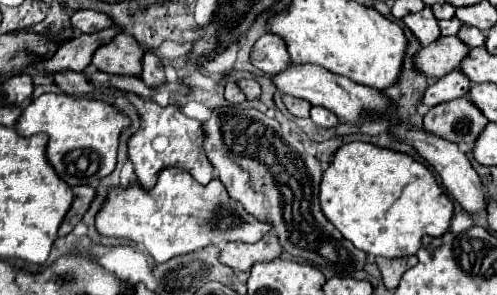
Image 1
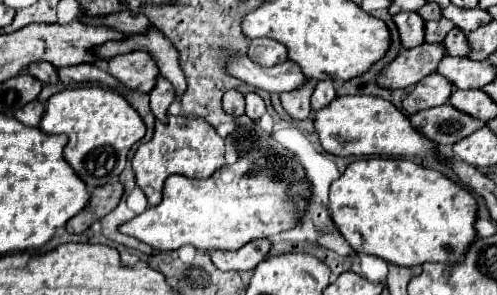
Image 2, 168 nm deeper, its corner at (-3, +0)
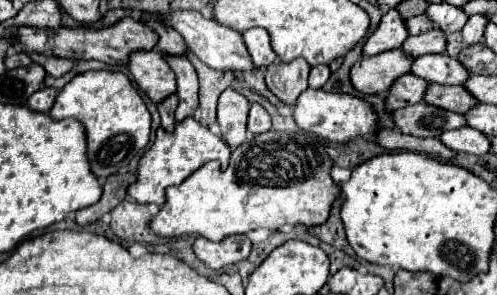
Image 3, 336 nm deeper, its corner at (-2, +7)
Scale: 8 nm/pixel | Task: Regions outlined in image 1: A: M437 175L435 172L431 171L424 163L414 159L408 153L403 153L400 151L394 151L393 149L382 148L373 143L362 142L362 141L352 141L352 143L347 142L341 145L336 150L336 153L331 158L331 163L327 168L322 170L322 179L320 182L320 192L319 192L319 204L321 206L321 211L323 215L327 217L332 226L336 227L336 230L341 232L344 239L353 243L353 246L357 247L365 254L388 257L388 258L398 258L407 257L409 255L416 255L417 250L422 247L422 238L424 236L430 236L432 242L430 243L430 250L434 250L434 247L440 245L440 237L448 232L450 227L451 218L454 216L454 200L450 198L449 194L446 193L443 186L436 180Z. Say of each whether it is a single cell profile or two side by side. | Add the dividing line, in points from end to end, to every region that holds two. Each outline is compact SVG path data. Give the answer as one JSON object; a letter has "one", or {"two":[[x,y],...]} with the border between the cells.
{"A":"one"}

